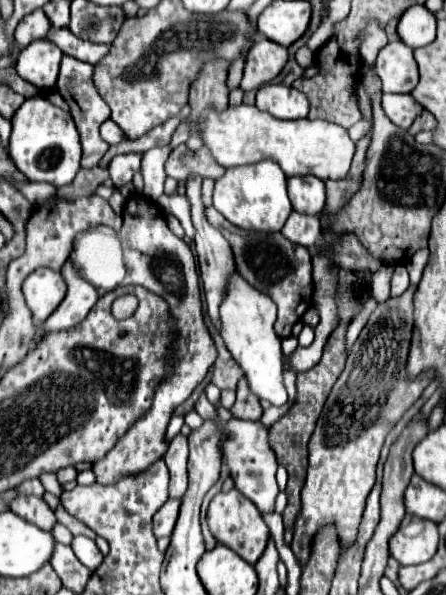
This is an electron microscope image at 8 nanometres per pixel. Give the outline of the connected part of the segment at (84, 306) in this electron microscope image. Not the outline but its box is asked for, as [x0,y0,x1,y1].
[34,260,98,342]

